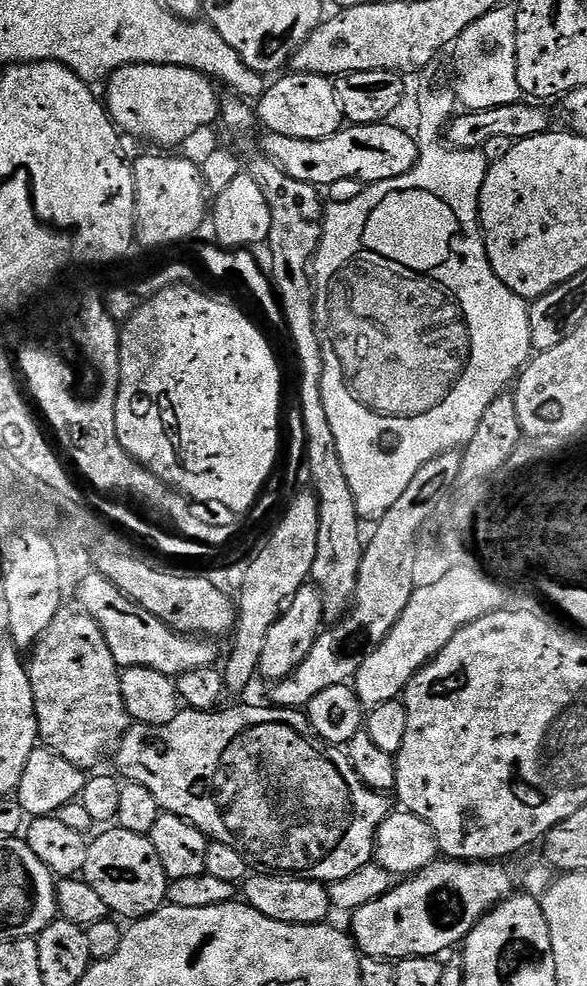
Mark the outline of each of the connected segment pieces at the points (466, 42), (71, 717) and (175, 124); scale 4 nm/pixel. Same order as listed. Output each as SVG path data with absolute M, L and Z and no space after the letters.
M513 5L498 7L483 15L478 22L466 28L453 45L456 64L456 96L467 111L494 109L497 106L517 104L523 92L518 86L517 74L517 14Z
M61 606L30 655L32 661L30 658L26 665L33 686L39 743L66 758L66 762L92 770L104 747L119 741L130 727L126 702L122 702L122 669L114 662L98 622L79 607Z
M126 64L123 68L117 68L111 76L107 77L106 85L108 84L108 100L106 96L106 107L109 116L112 117L112 123L116 125L121 133L129 132L132 136L137 136L140 140L149 140L152 144L161 144L161 149L176 150L179 144L184 144L191 138L195 132L200 132L203 128L208 128L212 123L221 119L220 106L222 96L216 93L217 85L214 83L211 76L205 76L203 72L194 70L193 68L183 68L182 66L174 66L173 64Z

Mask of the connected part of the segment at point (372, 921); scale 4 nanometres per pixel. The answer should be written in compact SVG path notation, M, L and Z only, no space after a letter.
M437 858L415 876L397 883L386 894L382 894L382 898L366 902L366 906L351 913L350 935L363 955L373 956L379 960L395 962L411 956L443 957L443 952L450 951L455 944L456 947L463 945L470 930L474 930L474 926L489 910L513 895L512 876L504 867L505 865L500 862L465 862Z

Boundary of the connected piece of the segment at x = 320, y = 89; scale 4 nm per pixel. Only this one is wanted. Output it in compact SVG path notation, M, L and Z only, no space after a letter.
M292 72L287 75L281 75L276 78L281 80L276 80L273 84L271 81L265 87L264 94L258 101L259 123L265 124L263 127L267 131L303 140L321 140L339 132L345 119L336 97L335 83L329 77L309 72Z

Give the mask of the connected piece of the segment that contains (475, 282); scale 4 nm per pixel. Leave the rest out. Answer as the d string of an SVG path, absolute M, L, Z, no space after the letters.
M433 98L428 100L419 109L420 125L414 128L414 135L420 146L420 160L416 163L416 167L412 168L406 174L402 174L398 178L390 178L386 182L378 182L377 184L369 184L365 187L362 194L358 194L358 198L354 198L354 202L342 202L341 204L329 203L324 214L324 229L322 230L322 242L316 251L314 261L314 287L316 290L316 329L320 335L320 345L322 346L322 358L324 359L324 373L322 374L322 402L326 410L326 418L330 418L330 430L334 430L334 442L338 442L338 458L342 458L342 470L346 470L346 482L350 482L350 490L354 490L354 502L358 506L358 514L362 518L379 518L386 514L386 510L390 510L390 506L394 506L394 502L398 502L398 498L402 498L402 490L406 490L406 486L410 486L410 482L414 482L421 475L420 472L427 466L431 460L439 458L443 452L448 452L451 448L456 450L463 449L465 444L469 444L474 438L474 430L478 430L478 422L482 422L482 416L486 414L486 408L490 406L490 402L494 402L494 398L498 398L505 391L504 388L513 383L519 377L523 367L532 359L534 349L532 347L532 339L530 338L530 318L528 317L528 304L521 296L514 294L506 287L498 278L498 274L494 274L494 270L488 261L486 254L486 246L484 245L484 234L480 230L480 191L482 190L482 182L486 182L486 174L490 167L490 161L484 156L483 151L474 148L453 148L451 144L442 139L442 133L448 127L450 112L444 109L444 104Z

